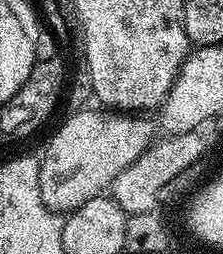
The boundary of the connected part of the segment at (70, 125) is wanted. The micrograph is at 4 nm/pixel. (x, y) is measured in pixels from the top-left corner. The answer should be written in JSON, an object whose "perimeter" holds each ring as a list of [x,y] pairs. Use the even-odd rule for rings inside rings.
{"perimeter":[[[85,107],[66,116],[49,139],[44,157],[39,158],[42,203],[54,213],[70,214],[82,207],[82,203],[107,194],[116,176],[153,144],[152,125],[144,118],[147,116],[95,108]]]}

